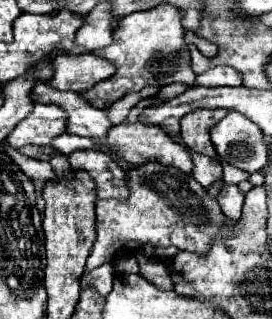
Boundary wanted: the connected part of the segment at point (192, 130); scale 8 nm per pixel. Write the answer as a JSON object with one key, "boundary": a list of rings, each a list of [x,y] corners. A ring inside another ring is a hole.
{"boundary":[[[196,109],[188,113],[182,119],[182,143],[192,151],[206,155],[214,161],[220,161],[216,157],[216,149],[208,137],[212,125],[216,125],[228,111],[226,109]]]}

